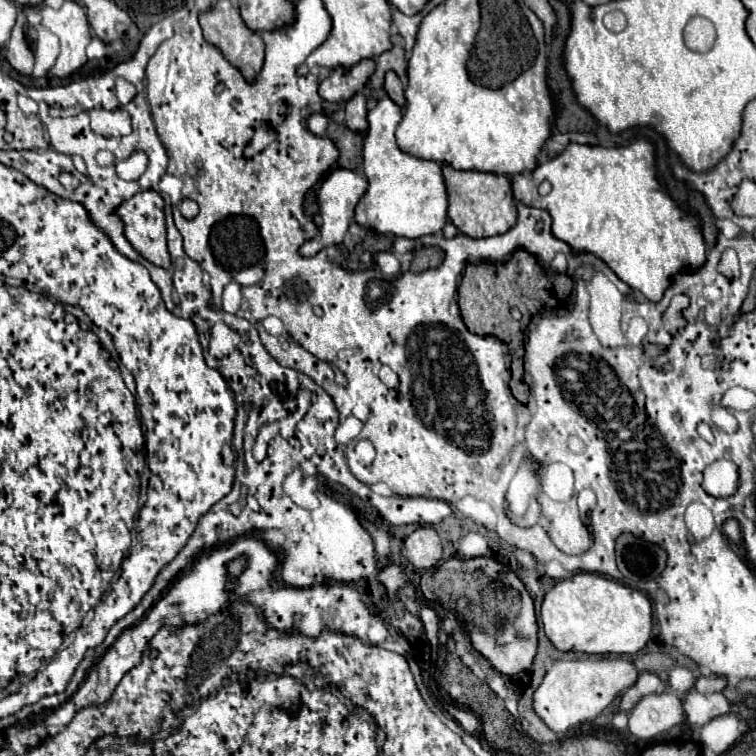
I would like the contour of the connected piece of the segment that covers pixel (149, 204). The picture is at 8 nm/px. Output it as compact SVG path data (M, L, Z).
M141 191L133 195L131 199L123 201L117 207L117 215L123 221L125 227L125 237L133 245L133 249L151 261L157 267L169 269L171 267L171 257L167 248L167 231L165 231L165 215L163 215L163 199L157 191Z

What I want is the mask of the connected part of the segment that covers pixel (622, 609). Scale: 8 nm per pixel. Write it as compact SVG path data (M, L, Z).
M577 573L571 579L565 579L557 583L543 599L541 605L541 621L545 627L545 633L549 641L559 649L559 651L583 651L587 654L636 654L641 651L653 629L653 609L651 601L645 593L625 587L619 581L607 579L597 573Z

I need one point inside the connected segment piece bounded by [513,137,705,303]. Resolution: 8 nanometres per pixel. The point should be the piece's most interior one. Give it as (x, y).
(607, 201)

